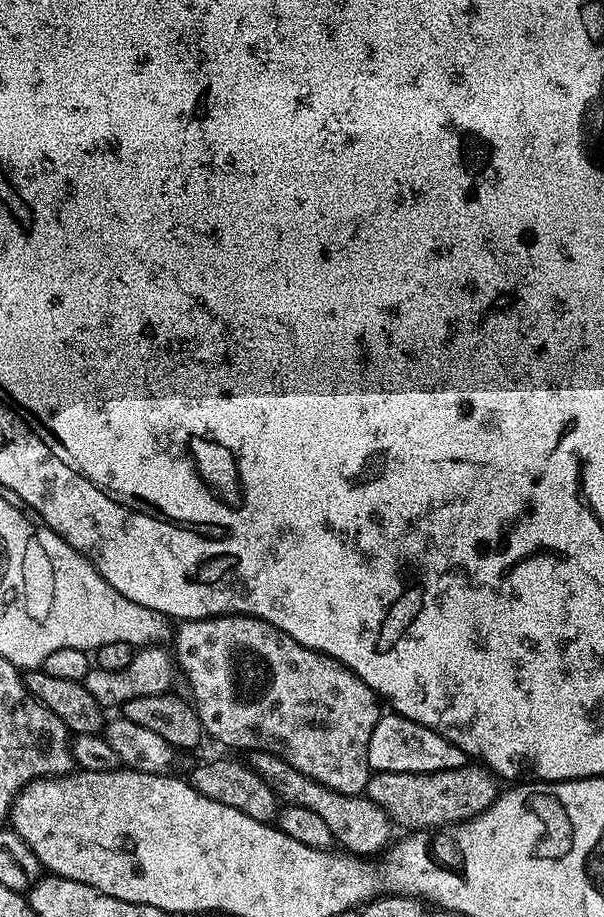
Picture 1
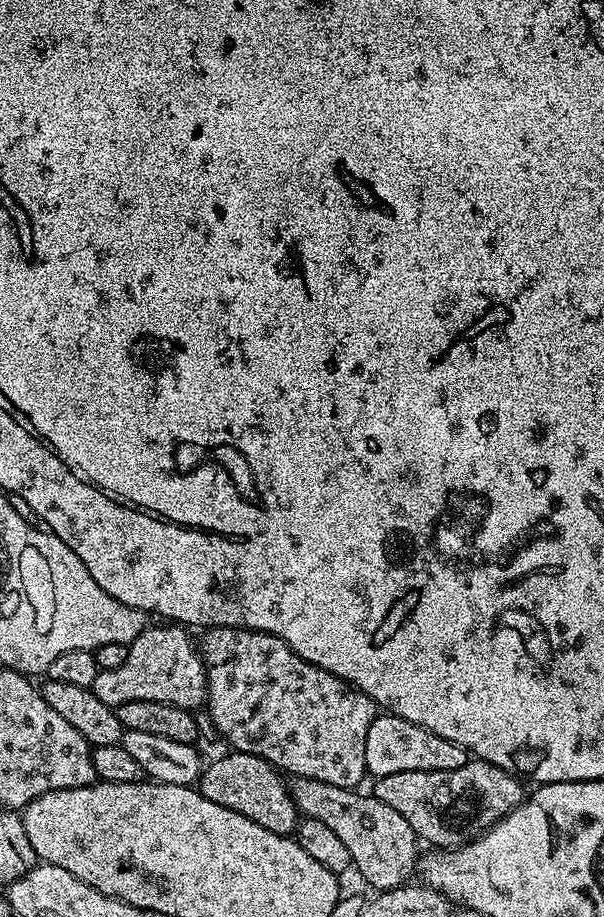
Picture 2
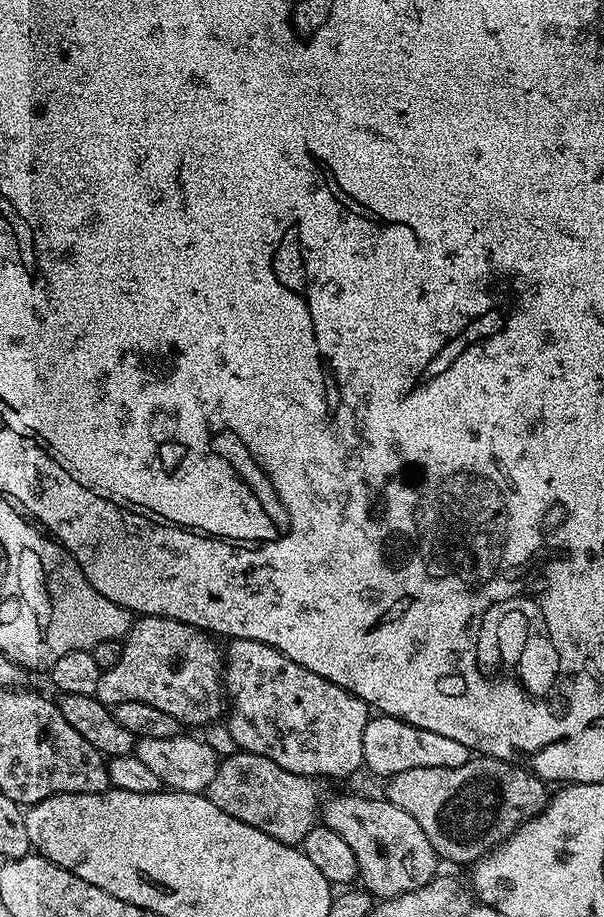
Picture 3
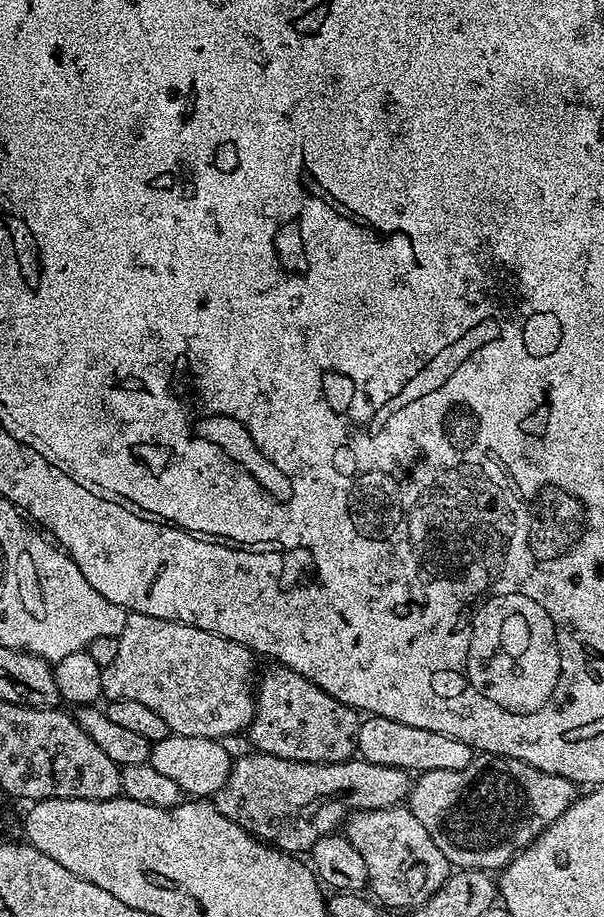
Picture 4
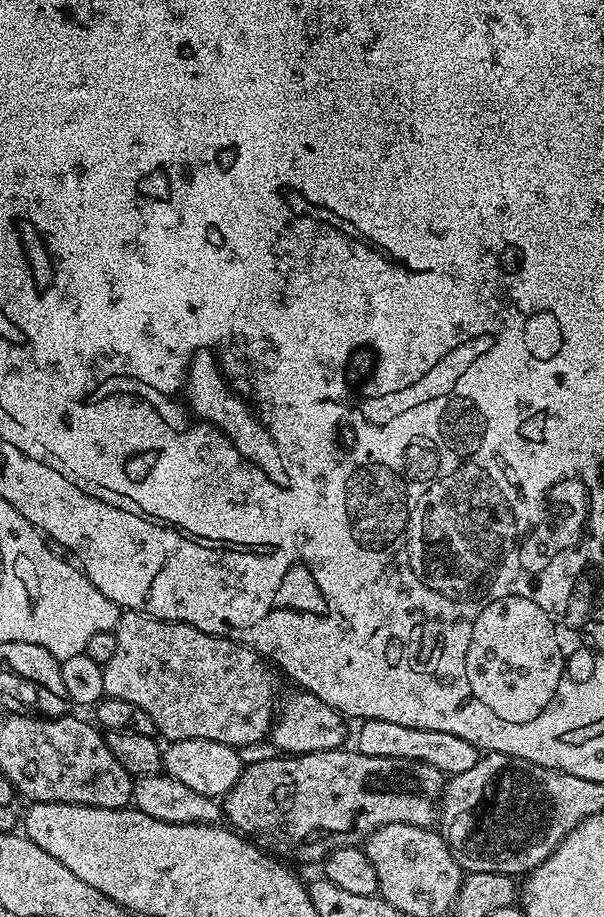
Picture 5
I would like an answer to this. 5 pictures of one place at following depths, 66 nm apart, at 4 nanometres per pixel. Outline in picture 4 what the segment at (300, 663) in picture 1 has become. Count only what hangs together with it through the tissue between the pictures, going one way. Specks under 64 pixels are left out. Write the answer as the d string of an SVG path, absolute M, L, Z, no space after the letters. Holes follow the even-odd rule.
M268 666L264 677L259 677L258 691L255 693L256 713L252 716L252 723L246 729L246 735L253 749L265 752L274 758L286 758L294 762L307 764L337 764L343 760L353 759L357 755L356 739L360 729L361 717L355 708L338 702L326 690L322 690L314 682L302 678L294 670L283 666Z

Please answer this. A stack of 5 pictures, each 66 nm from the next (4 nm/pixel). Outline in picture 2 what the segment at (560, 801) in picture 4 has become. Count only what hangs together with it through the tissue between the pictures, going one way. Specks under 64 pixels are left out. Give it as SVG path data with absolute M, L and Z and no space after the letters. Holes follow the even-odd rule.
M469 759L458 770L406 770L402 774L386 774L370 788L386 806L398 810L416 831L417 837L428 846L451 850L475 840L493 824L509 816L526 798L526 788L513 773L502 770L485 760Z

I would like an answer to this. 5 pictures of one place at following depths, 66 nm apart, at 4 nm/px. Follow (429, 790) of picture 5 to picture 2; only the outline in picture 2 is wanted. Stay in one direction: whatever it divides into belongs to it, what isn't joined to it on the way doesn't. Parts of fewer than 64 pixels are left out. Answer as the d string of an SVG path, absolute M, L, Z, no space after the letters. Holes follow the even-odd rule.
M228 750L225 756L203 765L198 779L198 790L210 802L218 802L218 806L226 806L226 810L234 810L234 814L242 814L242 818L250 818L250 822L258 822L262 830L270 830L279 836L292 836L296 831L298 813L292 795L288 792L285 777L268 760L249 752Z

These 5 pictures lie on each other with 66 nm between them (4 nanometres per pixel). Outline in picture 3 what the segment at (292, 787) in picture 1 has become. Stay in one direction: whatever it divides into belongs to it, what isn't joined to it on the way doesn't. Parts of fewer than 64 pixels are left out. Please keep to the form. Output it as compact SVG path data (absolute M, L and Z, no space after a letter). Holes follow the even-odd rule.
M332 796L323 801L318 813L319 819L338 838L343 838L354 850L354 858L358 858L359 883L373 897L389 900L398 894L406 894L410 890L418 890L429 884L438 875L438 857L434 846L430 846L430 838L426 838L426 830L406 814L406 810L398 810L386 798L367 800L364 796Z

